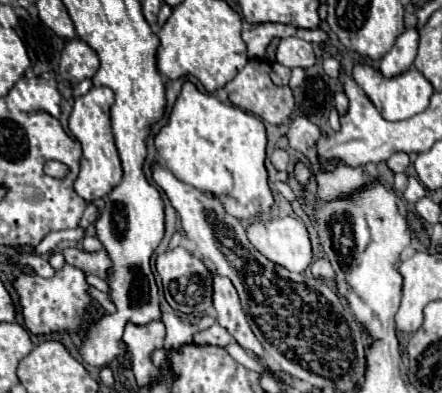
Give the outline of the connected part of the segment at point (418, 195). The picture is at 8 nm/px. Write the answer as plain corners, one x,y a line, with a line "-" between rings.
408,175
408,187
406,187
406,191
403,192
403,198
408,201
408,203
416,203
416,201
422,199
424,195
426,195
424,185
422,185
414,175

